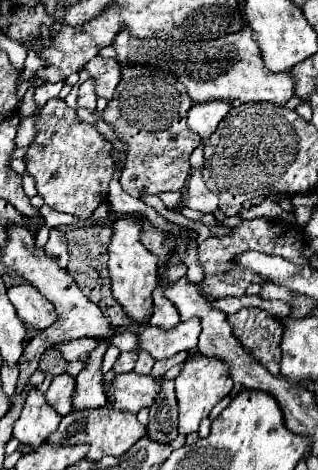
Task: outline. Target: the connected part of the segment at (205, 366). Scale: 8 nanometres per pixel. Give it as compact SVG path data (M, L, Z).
M192 354L186 362L184 368L180 370L178 378L176 378L176 398L178 398L178 432L180 434L190 434L198 430L198 424L204 416L210 414L210 410L214 408L214 404L218 400L222 400L224 396L228 396L232 392L232 378L230 378L230 366L222 360L214 360L214 358L206 358L202 354Z

